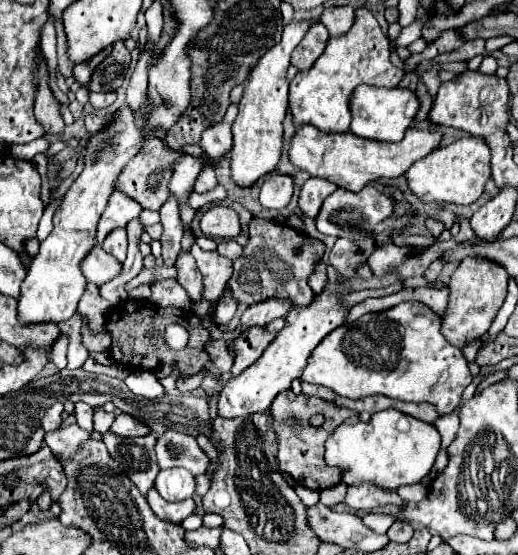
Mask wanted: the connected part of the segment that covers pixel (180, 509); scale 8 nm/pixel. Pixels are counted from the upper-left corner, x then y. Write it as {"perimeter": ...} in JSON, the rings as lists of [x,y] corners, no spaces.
{"perimeter":[[[149,490],[147,502],[149,502],[149,506],[151,506],[151,510],[155,512],[157,518],[173,522],[173,524],[181,524],[189,514],[195,512],[193,498],[187,498],[187,500],[181,500],[181,502],[165,502],[157,494],[157,490]]]}

